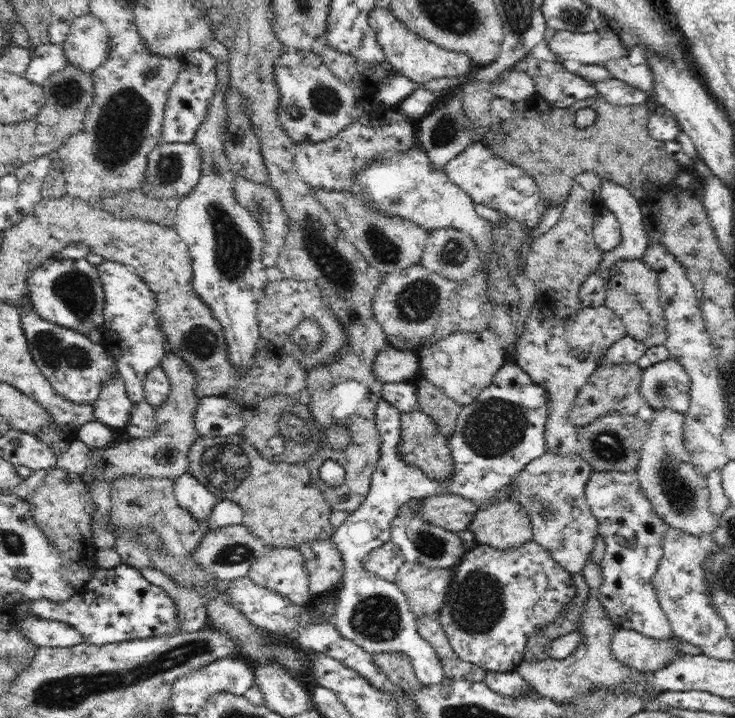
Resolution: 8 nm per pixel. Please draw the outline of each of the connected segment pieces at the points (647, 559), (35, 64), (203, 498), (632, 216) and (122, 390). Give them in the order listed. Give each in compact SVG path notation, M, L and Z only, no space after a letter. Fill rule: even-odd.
M635 470L631 472L594 471L585 488L585 499L591 508L591 513L597 518L598 534L603 536L606 549L599 565L601 568L602 584L599 588L598 600L607 618L617 629L635 630L644 636L656 640L672 638L673 632L670 621L661 610L651 578L656 572L658 561L662 558L662 541L669 527L653 509L650 500L646 498Z
M48 41L30 48L30 62L25 77L34 84L42 85L52 74L60 72L69 63L61 45Z
M182 474L174 478L173 493L177 503L200 523L200 528L206 534L212 527L207 525L207 516L217 503L216 495L206 488L192 474Z
M605 179L602 182L601 192L604 208L610 209L615 214L621 226L619 243L612 250L603 251L602 253L602 260L597 270L606 270L606 268L613 268L616 263L621 262L623 259L641 259L644 256L649 240L642 224L638 199L627 188Z
M118 372L102 384L102 390L93 406L96 421L114 428L123 428L128 424L133 403L128 398L124 382Z

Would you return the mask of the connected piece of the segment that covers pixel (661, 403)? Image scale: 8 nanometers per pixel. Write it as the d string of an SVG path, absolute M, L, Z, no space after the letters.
M677 359L656 362L641 373L640 393L652 410L671 408L678 414L689 409L691 378Z

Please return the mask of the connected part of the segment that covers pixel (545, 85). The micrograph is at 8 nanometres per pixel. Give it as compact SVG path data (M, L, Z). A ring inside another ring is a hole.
M528 53L512 69L527 72L533 78L537 95L555 107L568 108L574 101L599 94L594 82L566 71L558 60L539 60Z

